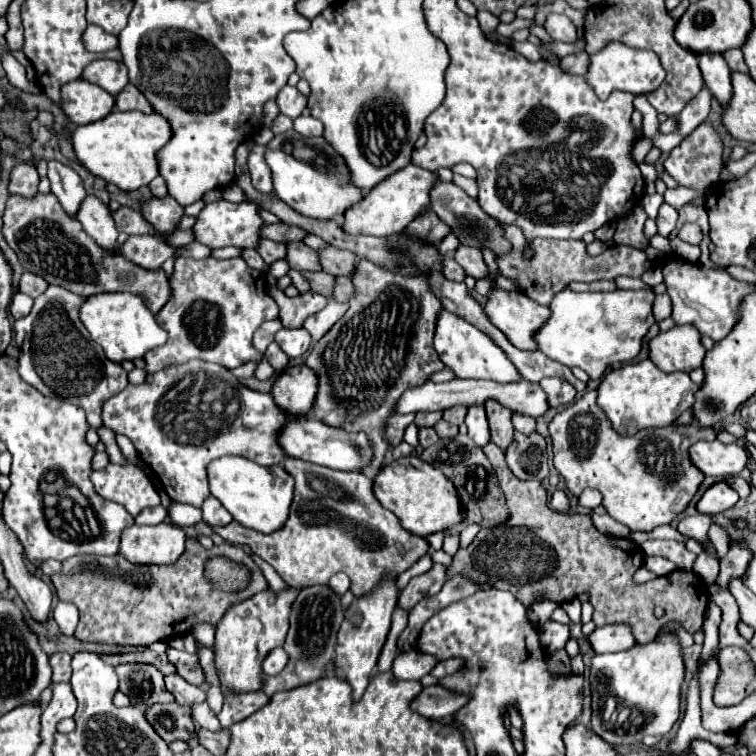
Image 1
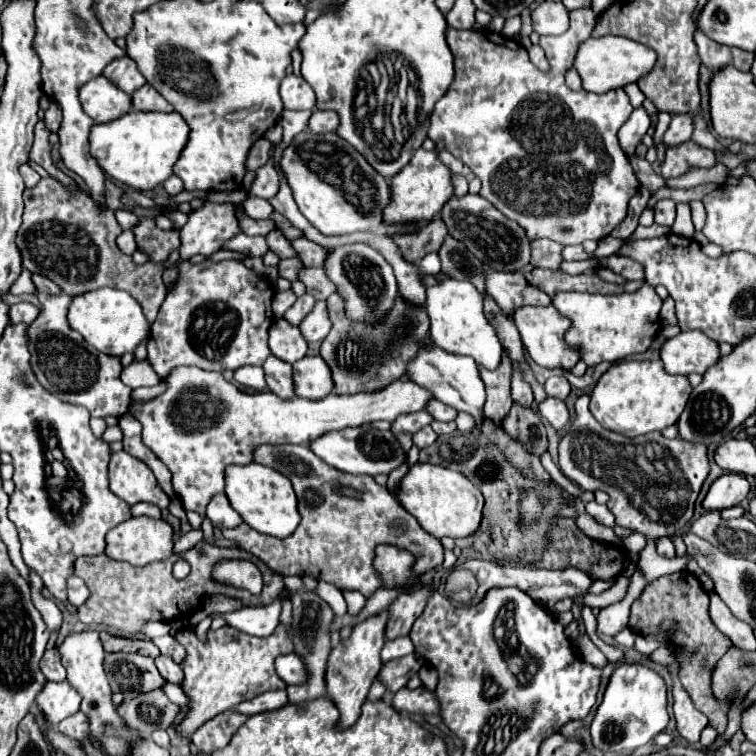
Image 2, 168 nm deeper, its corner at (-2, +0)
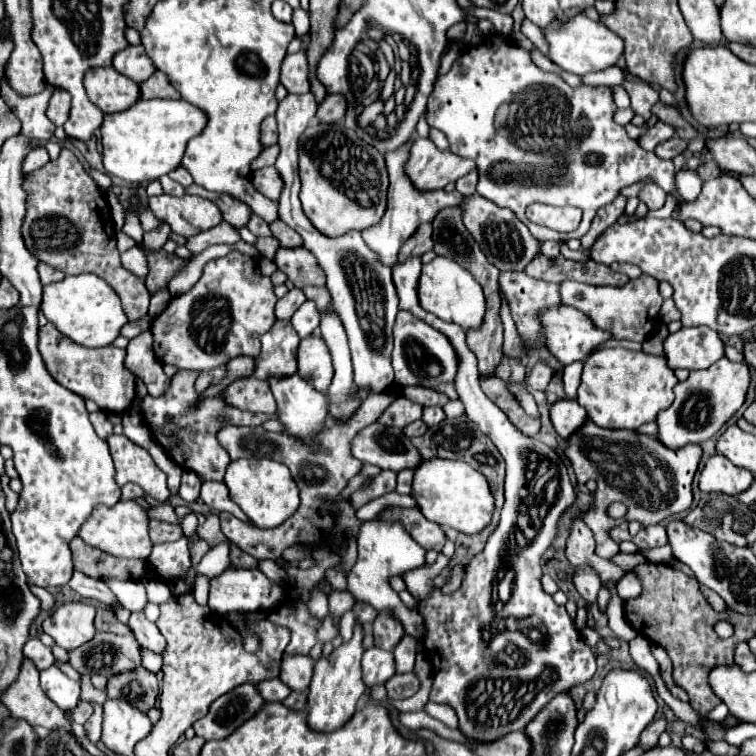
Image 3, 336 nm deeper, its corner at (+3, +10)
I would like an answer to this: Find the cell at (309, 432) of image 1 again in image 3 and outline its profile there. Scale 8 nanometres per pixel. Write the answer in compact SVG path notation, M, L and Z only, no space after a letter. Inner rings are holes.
M379 421L363 427L353 437L351 455L363 463L391 471L401 471L405 467L413 469L421 463L421 455L411 439L401 429L387 427Z

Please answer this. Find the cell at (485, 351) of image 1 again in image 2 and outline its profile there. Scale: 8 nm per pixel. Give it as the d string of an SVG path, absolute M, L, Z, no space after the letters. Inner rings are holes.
M440 279L436 285L426 289L426 311L430 317L430 337L432 341L456 355L470 355L478 365L494 369L500 365L502 345L484 315L484 297L468 281Z

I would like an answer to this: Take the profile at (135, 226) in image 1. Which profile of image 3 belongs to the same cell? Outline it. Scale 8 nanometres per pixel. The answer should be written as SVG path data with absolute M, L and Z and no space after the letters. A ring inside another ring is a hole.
M145 251L147 257L147 265L149 265L149 273L147 273L147 289L153 293L159 287L165 287L169 283L169 279L183 267L183 259L179 259L177 255L169 255L167 251Z

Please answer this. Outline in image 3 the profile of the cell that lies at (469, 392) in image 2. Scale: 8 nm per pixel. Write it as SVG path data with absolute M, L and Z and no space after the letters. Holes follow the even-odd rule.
M399 311L393 327L395 335L395 349L393 349L393 369L395 369L395 381L413 387L427 387L435 389L441 383L455 383L457 371L459 371L459 357L453 349L451 341L425 321L413 317L411 313Z

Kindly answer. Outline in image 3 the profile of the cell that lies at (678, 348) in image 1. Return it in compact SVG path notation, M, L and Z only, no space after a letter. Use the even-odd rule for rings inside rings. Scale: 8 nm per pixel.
M681 327L665 339L665 357L671 369L707 369L723 357L723 341L713 329Z

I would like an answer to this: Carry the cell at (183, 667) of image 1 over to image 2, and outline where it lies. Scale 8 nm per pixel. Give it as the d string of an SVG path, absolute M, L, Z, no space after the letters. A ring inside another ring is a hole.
M162 635L162 637L156 637L156 639L152 639L152 641L160 647L160 653L162 653L162 655L172 657L176 663L182 663L182 659L186 657L184 647L182 647L174 637L170 637L170 635Z

